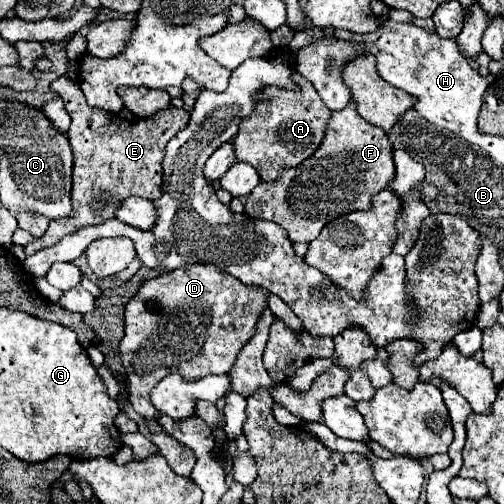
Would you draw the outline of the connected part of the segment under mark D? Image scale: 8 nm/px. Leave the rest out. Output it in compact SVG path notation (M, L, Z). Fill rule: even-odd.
M190 264L168 274L146 280L138 294L126 304L126 334L120 342L122 364L128 374L128 400L144 420L158 420L150 392L168 374L176 372L188 380L198 380L208 374L228 374L238 352L254 336L254 324L266 308L268 292L264 288L248 288L234 276L228 276L214 264Z

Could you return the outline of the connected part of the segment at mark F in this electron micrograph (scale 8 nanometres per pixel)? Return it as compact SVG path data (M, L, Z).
M352 100L344 110L332 114L322 146L300 166L284 170L274 182L260 182L248 196L244 210L252 218L278 222L286 228L292 242L308 244L330 220L370 208L372 196L384 190L396 172L392 152L394 148L386 132L368 124L356 112Z

